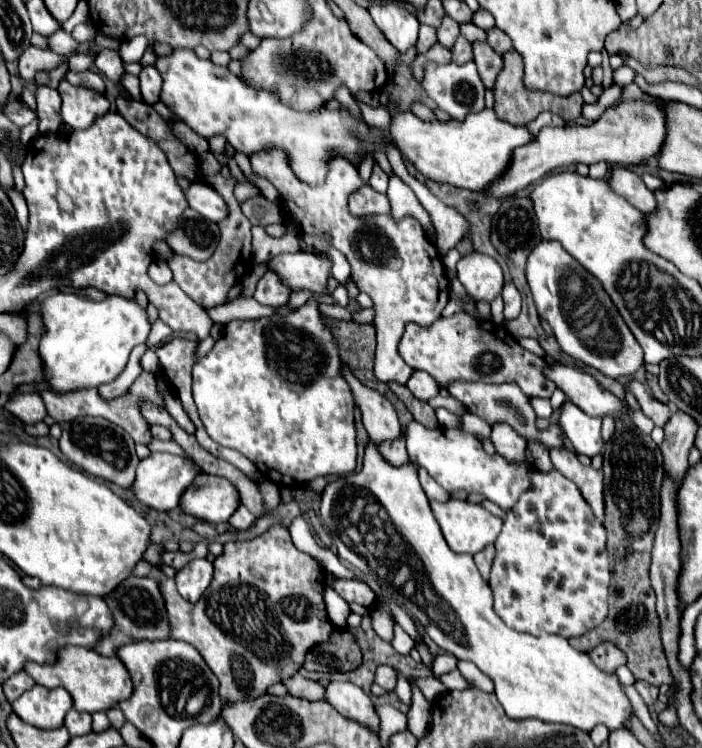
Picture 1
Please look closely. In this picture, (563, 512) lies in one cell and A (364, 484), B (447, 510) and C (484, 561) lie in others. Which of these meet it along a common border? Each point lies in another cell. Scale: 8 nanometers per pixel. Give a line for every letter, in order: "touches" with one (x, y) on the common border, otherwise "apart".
A: touches (514, 628)
B: touches (499, 531)
C: touches (491, 562)

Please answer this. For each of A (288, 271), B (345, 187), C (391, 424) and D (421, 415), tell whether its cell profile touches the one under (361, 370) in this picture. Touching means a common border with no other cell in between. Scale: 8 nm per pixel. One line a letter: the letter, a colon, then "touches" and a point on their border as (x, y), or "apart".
A: apart
B: touches (374, 357)
C: touches (376, 391)
D: touches (400, 400)

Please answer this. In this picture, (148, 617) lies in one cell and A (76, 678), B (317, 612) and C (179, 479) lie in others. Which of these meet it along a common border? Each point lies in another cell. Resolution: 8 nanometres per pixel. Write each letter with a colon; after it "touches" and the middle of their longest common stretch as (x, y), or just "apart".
A: touches (102, 654)
B: touches (164, 605)
C: apart

